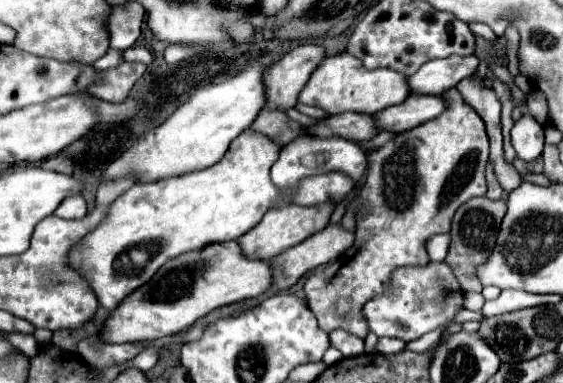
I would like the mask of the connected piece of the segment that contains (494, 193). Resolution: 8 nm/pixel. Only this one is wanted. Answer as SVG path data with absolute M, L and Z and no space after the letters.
M492 163L486 165L486 181L488 181L488 191L486 191L486 197L488 199L500 199L502 197L502 187L494 175L494 169L492 169Z

